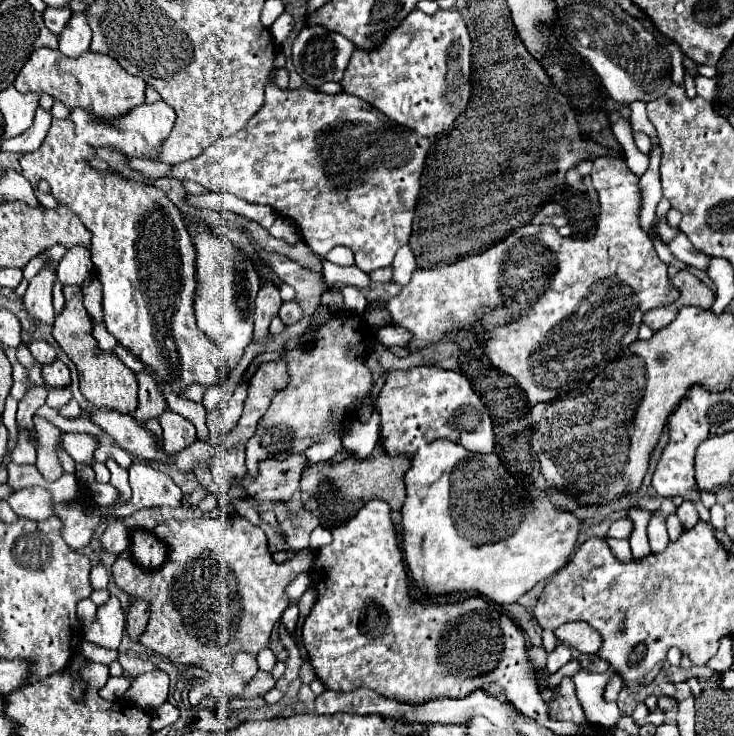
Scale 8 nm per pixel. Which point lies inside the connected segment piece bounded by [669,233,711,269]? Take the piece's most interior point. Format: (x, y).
(681, 247)

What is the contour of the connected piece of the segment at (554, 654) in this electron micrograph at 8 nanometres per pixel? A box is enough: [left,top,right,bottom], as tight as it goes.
[547,645,571,673]

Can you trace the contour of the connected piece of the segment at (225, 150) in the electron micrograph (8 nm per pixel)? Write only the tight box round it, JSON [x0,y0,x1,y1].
[171,73,431,271]

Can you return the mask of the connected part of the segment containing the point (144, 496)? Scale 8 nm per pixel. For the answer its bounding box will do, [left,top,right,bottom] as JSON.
[127,463,183,515]

